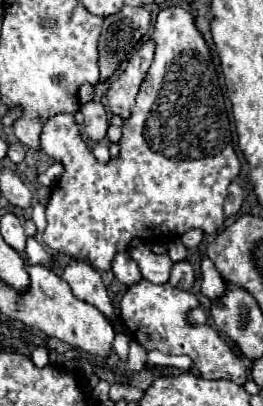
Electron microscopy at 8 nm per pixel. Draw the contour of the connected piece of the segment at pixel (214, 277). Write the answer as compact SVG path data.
M206 255L202 257L202 293L210 299L216 299L224 293L224 279Z

